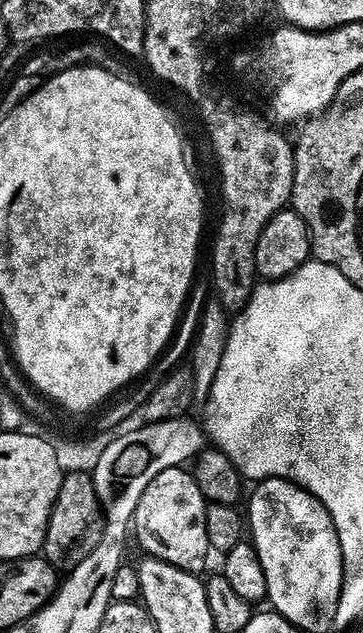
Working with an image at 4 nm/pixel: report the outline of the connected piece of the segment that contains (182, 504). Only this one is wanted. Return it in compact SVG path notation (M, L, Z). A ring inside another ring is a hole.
M183 467L166 469L145 487L137 503L133 522L133 537L139 540L142 552L165 563L173 563L185 571L199 575L207 565L207 553L211 549L205 535L205 511L209 502L197 487L194 472Z

